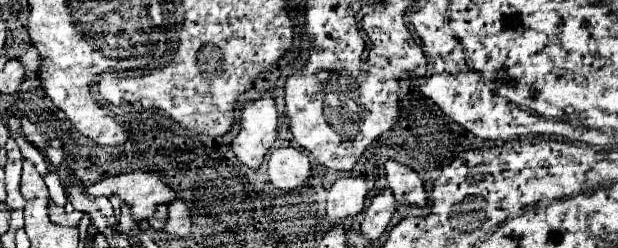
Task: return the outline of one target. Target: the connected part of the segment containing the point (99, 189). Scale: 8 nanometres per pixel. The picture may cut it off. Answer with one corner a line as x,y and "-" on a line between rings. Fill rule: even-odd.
132,171
118,177
106,177
84,189
84,193
92,197
116,195
122,205
130,207
134,221
148,219
156,211
156,205
174,199
172,189
166,187
166,183
160,179
160,173
146,171

